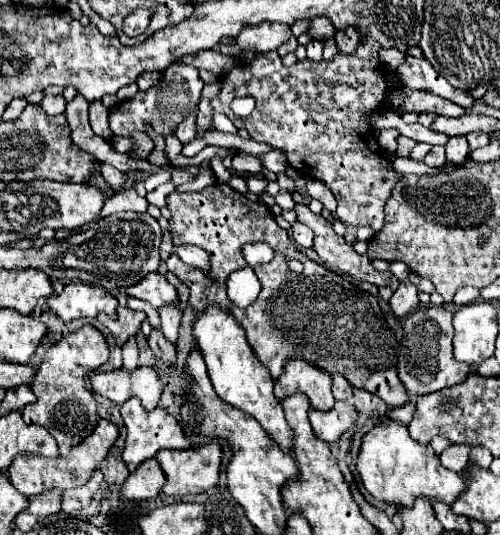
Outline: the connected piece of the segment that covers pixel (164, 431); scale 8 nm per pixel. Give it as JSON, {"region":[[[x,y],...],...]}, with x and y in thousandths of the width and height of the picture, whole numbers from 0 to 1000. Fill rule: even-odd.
{"region":[[[260,746],[244,757],[240,764],[248,794],[256,802],[256,817],[252,817],[252,836],[244,847],[244,858],[252,862],[252,869],[272,873],[284,862],[308,854],[316,843],[324,839],[380,839],[380,824],[372,821],[360,791],[324,761],[312,761],[308,768],[288,768],[276,746]]]}

